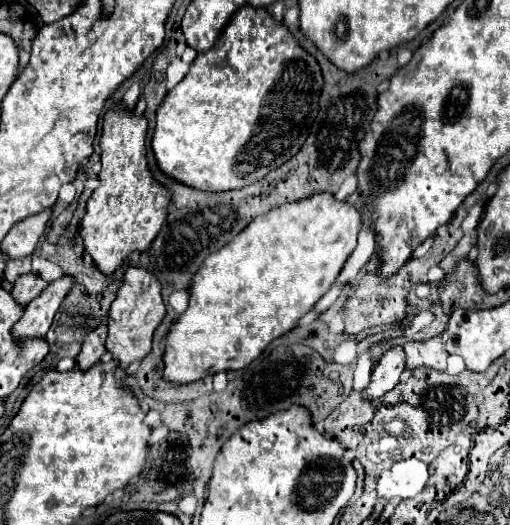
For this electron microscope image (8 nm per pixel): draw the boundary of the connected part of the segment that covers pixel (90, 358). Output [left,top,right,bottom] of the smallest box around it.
[76,323,106,371]

